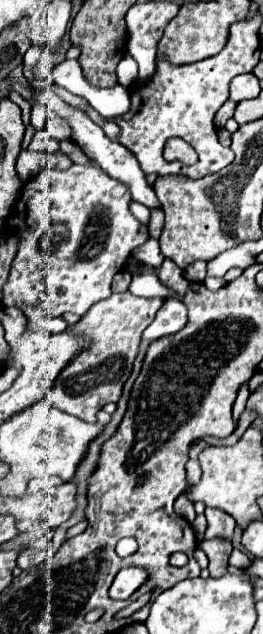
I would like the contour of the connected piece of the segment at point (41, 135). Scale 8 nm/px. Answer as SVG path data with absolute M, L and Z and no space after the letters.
M40 130L34 134L28 150L30 152L46 152L46 154L50 154L50 152L58 152L60 148L58 148L58 142L48 136L46 130Z

